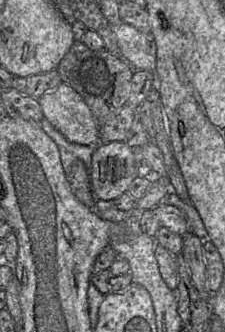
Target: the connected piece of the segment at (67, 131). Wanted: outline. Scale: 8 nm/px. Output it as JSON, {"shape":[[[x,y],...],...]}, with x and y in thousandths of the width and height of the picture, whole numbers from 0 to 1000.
{"shape":[[[262,253],[169,301],[191,349],[307,428],[444,428],[440,377],[364,292],[307,256]]]}

